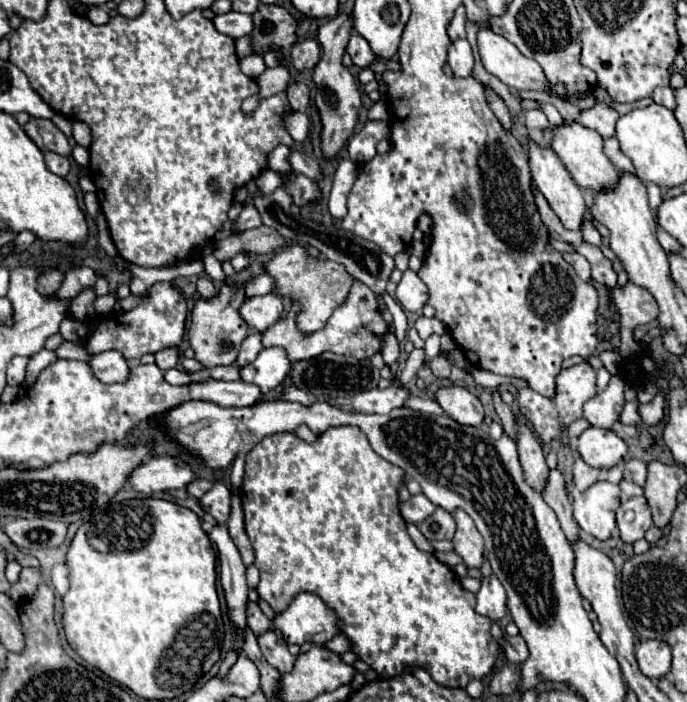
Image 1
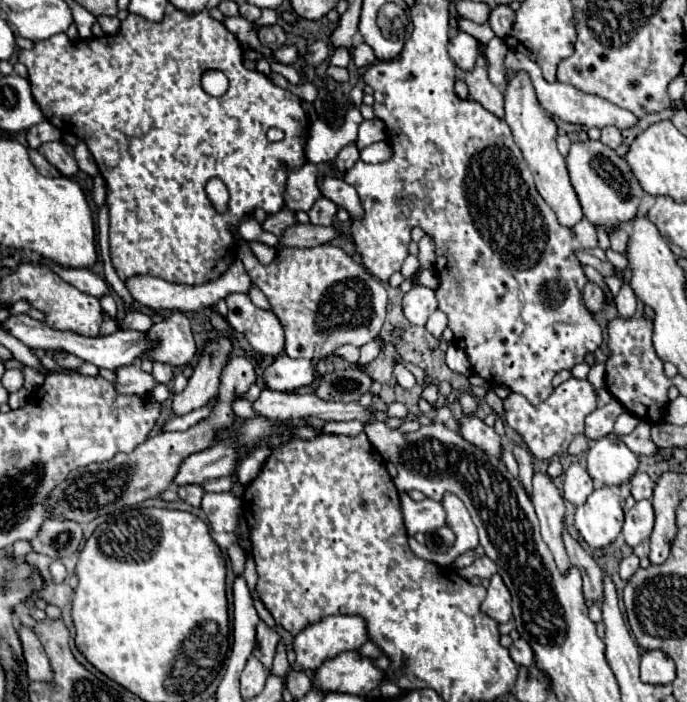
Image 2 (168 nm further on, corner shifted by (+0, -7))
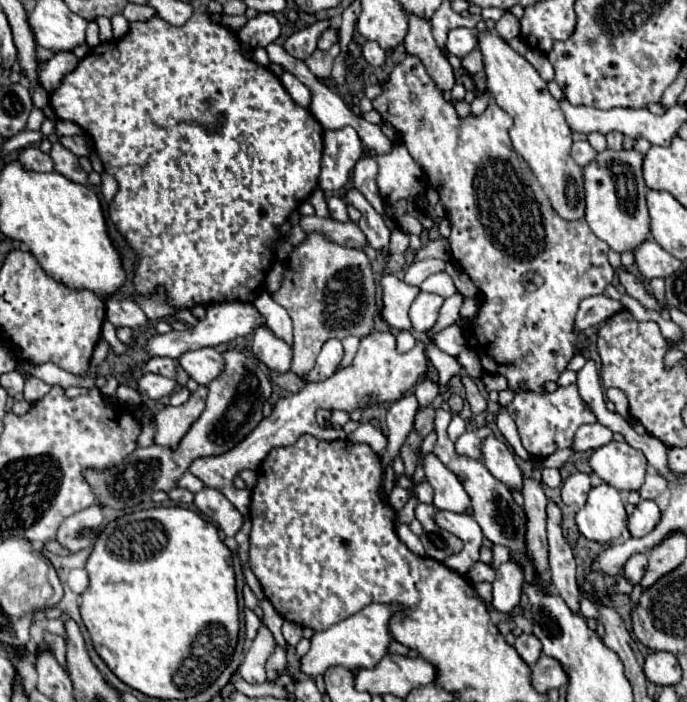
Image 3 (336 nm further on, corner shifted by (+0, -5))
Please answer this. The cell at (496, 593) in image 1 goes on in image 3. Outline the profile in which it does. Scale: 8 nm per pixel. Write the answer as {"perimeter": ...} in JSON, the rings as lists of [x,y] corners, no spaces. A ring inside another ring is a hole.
{"perimeter":[[[509,560],[497,568],[497,578],[493,582],[493,606],[499,612],[511,612],[519,604],[523,588],[523,568]]]}

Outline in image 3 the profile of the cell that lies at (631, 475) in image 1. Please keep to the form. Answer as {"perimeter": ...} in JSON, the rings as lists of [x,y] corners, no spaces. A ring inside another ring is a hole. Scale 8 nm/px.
{"perimeter":[[[649,472],[649,474],[645,476],[645,482],[643,482],[639,494],[641,494],[643,500],[655,500],[655,498],[659,498],[665,490],[667,490],[665,480],[663,480],[659,474]]]}

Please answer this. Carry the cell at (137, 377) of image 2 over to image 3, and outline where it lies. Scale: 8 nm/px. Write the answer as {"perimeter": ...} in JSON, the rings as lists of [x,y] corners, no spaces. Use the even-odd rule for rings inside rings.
{"perimeter":[[[145,374],[139,382],[137,382],[137,390],[143,396],[149,396],[151,400],[161,400],[165,396],[171,396],[175,390],[177,382],[171,378],[163,378],[157,374]]]}

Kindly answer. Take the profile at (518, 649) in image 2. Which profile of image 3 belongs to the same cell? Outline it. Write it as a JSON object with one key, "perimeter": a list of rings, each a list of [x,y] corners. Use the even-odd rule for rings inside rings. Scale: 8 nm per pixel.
{"perimeter":[[[521,634],[517,640],[515,640],[515,650],[519,652],[519,656],[529,664],[533,666],[537,662],[537,658],[541,656],[541,642],[539,638],[535,638],[533,634]]]}

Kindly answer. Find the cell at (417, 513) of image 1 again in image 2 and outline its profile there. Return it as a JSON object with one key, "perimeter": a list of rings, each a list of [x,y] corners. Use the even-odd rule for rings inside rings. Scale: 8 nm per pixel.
{"perimeter":[[[401,494],[401,512],[409,536],[417,532],[431,532],[435,528],[445,526],[445,512],[441,502],[429,498],[415,502],[407,494]]]}

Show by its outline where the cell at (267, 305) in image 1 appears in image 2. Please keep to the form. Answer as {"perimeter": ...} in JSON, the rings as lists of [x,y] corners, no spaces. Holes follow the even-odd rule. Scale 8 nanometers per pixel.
{"perimeter":[[[231,294],[225,302],[229,306],[227,322],[235,332],[247,338],[253,350],[269,356],[279,356],[283,352],[283,328],[271,310],[257,308],[247,294]]]}

